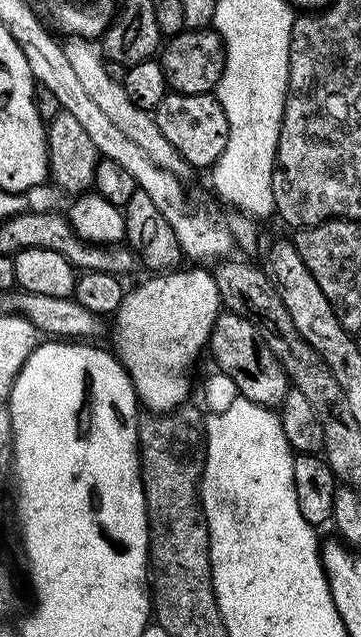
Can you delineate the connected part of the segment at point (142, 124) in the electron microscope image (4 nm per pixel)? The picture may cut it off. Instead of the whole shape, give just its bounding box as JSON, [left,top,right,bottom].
[62,36,189,175]

